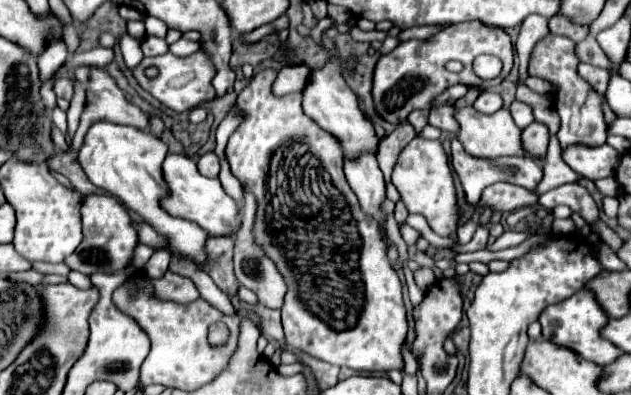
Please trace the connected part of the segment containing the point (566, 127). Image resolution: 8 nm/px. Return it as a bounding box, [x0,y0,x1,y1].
[528,33,608,147]

